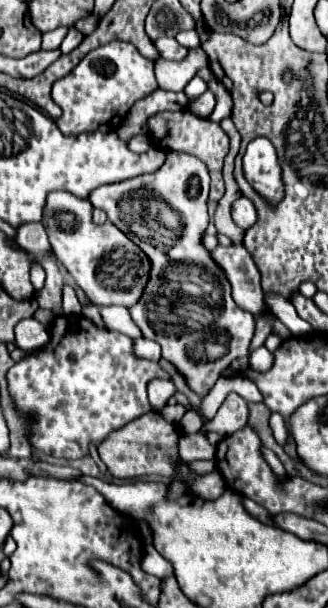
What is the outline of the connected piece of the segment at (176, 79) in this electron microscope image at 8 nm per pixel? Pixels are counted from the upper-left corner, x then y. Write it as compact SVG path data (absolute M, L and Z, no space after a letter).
M190 51L186 61L164 61L158 59L156 61L156 79L158 79L158 87L166 89L166 91L182 91L186 87L186 83L198 73L200 65L206 65L204 55L198 55L200 51Z

